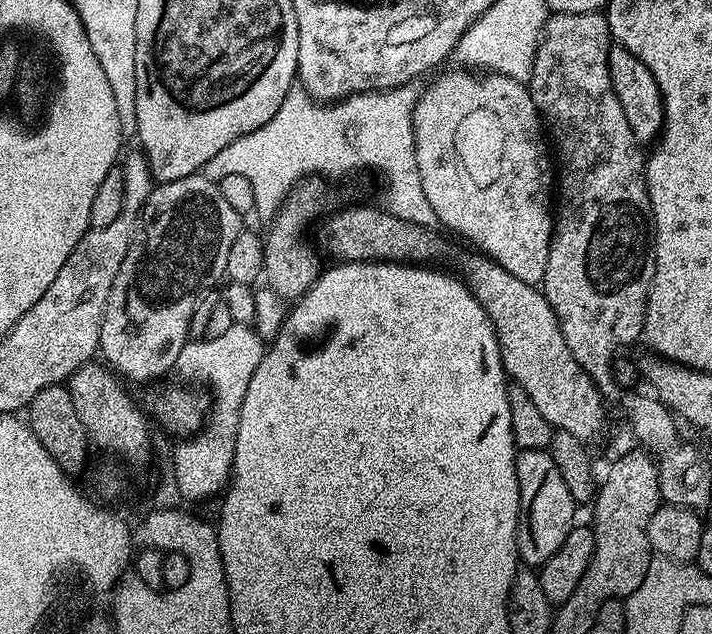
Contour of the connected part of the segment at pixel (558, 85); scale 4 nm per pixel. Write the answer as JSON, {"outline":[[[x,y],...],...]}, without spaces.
{"outline":[[[603,11],[583,12],[582,14],[566,14],[565,12],[552,12],[548,21],[544,23],[544,31],[540,34],[540,41],[536,46],[532,72],[528,75],[526,87],[532,96],[532,101],[542,117],[543,127],[546,129],[547,139],[554,149],[554,160],[558,165],[558,199],[554,204],[554,223],[552,226],[552,241],[550,254],[546,258],[546,274],[542,281],[544,297],[550,302],[554,314],[560,323],[562,338],[566,338],[566,346],[570,346],[570,354],[574,354],[576,361],[584,367],[586,374],[596,384],[601,397],[611,402],[620,396],[620,388],[612,377],[612,359],[619,348],[627,346],[631,340],[639,341],[644,331],[644,315],[646,302],[650,294],[650,282],[654,278],[654,262],[656,254],[652,250],[652,230],[649,217],[650,202],[648,201],[648,188],[644,184],[645,153],[632,132],[630,122],[626,122],[626,114],[622,114],[622,102],[614,94],[610,86],[610,70],[608,69],[608,50],[610,47],[610,33],[608,31],[608,17]]]}

